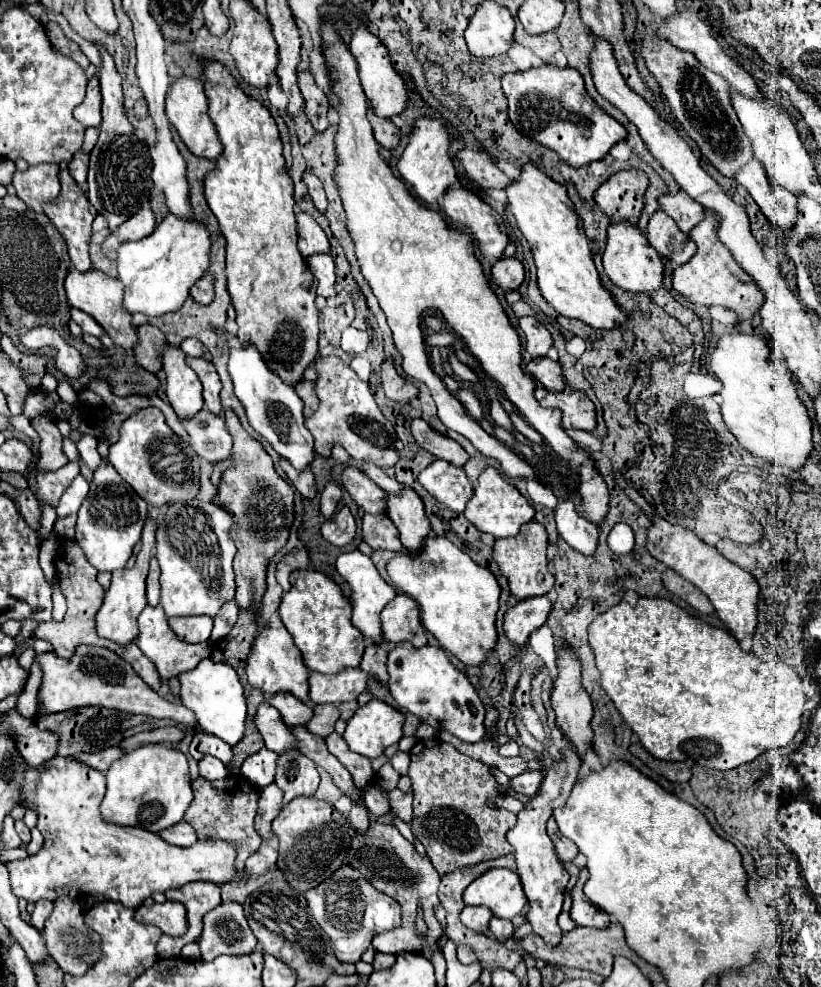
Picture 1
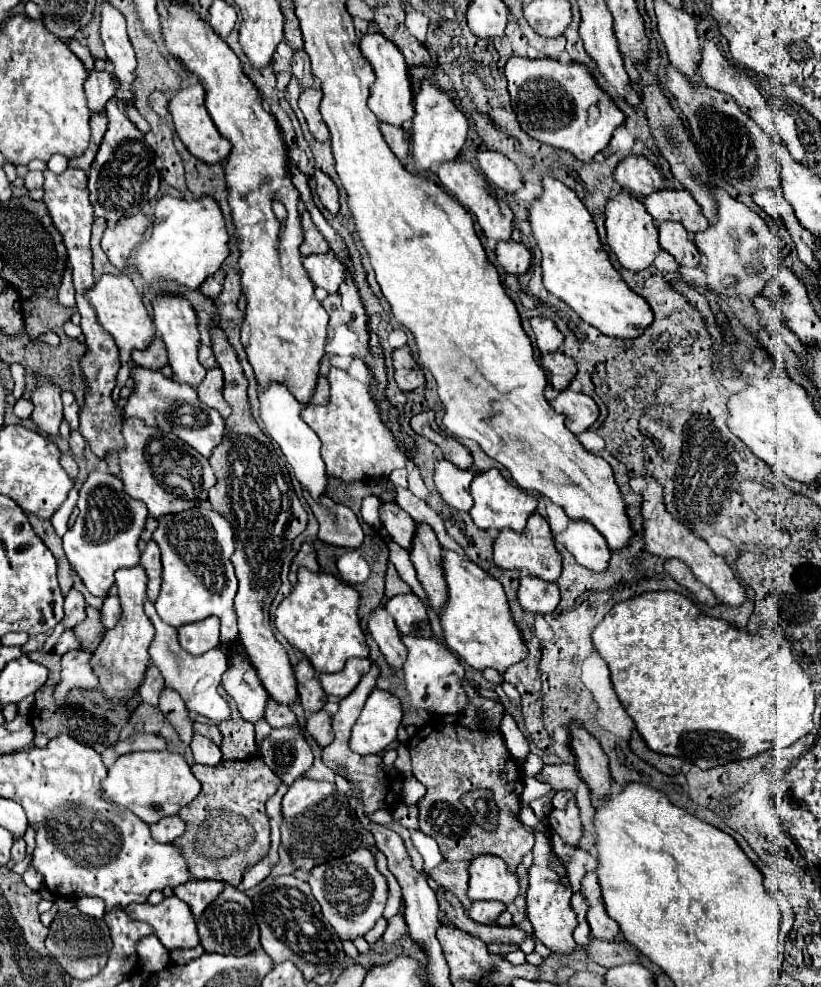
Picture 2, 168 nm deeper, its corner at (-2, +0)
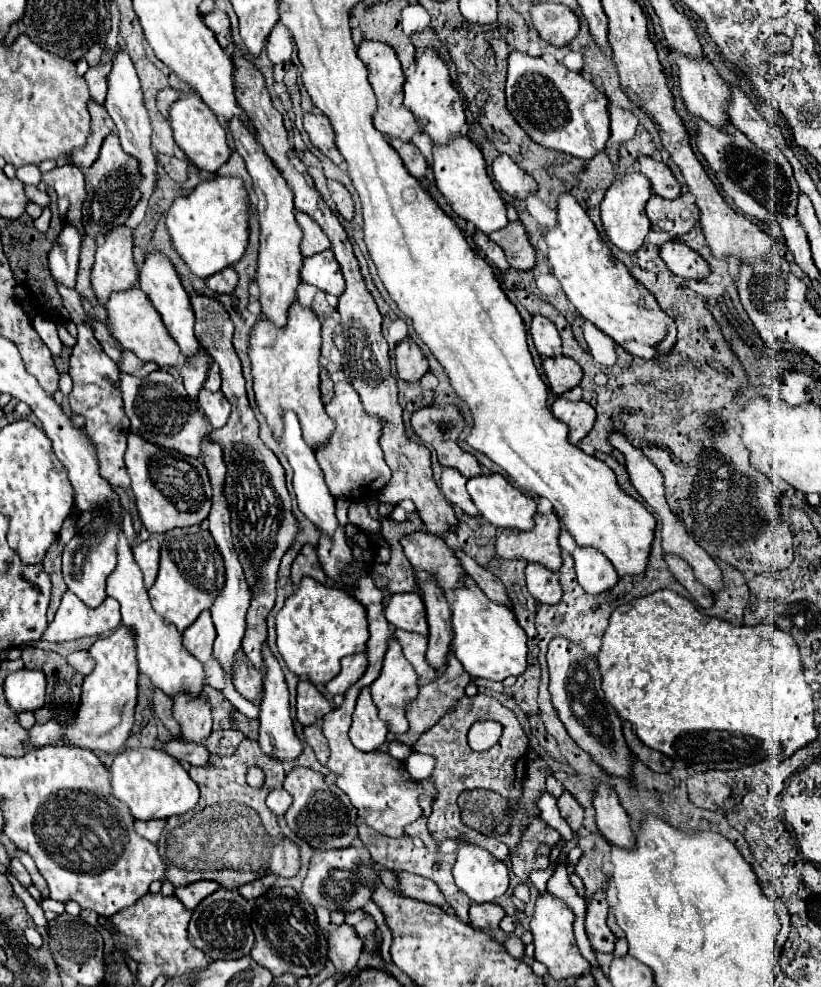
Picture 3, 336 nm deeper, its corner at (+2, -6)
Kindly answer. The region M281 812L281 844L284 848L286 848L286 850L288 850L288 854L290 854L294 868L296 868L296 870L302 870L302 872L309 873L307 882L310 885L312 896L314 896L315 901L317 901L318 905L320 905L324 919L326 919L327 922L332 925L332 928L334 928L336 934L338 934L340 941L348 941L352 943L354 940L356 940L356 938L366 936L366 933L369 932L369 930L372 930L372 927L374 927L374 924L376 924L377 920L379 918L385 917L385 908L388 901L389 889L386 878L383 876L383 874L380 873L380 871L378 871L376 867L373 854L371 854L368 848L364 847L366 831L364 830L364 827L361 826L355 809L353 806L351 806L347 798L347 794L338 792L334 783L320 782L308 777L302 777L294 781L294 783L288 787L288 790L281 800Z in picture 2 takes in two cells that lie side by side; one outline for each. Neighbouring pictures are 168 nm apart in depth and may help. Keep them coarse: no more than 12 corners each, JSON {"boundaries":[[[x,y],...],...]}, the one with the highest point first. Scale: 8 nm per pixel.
{"boundaries":[[[299,778],[282,797],[296,870],[364,846],[347,794]],[[364,846],[307,882],[340,941],[385,917],[386,878]]]}

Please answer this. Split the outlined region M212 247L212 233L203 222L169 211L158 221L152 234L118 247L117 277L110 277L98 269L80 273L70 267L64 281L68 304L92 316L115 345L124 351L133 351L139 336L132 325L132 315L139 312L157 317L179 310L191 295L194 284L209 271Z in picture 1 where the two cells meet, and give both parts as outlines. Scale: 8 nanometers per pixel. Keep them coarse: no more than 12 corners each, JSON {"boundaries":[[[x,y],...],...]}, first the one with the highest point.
{"boundaries":[[[168,212],[124,242],[130,315],[179,310],[209,271],[212,233]],[[70,267],[70,307],[92,316],[124,351],[138,344],[125,287],[98,269]]]}

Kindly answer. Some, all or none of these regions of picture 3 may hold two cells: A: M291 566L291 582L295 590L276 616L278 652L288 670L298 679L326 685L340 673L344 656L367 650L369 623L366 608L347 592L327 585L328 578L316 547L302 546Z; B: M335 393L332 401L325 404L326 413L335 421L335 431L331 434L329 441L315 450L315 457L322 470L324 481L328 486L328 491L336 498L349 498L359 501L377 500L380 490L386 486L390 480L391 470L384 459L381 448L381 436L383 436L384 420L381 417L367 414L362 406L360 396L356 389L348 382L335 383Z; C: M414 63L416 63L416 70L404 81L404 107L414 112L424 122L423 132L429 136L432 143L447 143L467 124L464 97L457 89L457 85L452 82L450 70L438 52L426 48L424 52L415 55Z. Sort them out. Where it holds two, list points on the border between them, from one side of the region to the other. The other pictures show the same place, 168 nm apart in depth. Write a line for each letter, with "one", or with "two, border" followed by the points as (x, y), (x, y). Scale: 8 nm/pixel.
A: two, border (326, 585), (307, 575), (296, 588)
B: one
C: one

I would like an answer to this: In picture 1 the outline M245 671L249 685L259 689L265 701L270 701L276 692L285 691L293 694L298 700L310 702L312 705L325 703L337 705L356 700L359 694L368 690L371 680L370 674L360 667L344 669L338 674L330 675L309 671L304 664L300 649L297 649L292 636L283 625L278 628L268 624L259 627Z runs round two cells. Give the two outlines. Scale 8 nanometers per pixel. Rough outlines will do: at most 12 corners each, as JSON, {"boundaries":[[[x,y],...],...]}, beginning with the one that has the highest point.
{"boundaries":[[[283,625],[259,627],[245,671],[265,701],[310,702],[310,671]],[[360,667],[310,671],[310,704],[341,704],[368,690]]]}

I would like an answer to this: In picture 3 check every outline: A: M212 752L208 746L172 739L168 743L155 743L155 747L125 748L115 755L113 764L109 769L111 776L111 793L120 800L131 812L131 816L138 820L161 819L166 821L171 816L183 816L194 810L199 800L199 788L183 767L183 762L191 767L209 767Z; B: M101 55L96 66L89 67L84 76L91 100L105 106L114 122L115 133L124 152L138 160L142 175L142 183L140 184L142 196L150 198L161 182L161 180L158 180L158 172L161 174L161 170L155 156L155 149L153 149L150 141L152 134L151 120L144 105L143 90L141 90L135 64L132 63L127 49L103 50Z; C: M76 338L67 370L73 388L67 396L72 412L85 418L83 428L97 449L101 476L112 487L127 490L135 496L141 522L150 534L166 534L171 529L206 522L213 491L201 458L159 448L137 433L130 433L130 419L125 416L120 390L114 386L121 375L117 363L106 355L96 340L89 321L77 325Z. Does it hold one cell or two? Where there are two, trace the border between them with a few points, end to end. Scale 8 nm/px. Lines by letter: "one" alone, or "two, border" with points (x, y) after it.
A: two, border (155, 747), (173, 755), (182, 762)
B: two, border (115, 51), (110, 71), (106, 76), (104, 104)
C: two, border (129, 432), (123, 459), (130, 478), (130, 491)

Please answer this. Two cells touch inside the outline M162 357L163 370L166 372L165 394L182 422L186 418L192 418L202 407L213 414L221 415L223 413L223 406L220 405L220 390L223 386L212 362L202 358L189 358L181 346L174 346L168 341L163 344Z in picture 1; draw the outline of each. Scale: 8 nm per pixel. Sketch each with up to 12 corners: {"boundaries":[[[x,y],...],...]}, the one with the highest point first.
{"boundaries":[[[165,341],[165,394],[178,418],[204,405],[203,387],[181,346]],[[202,358],[187,364],[202,384],[205,408],[221,415],[223,386],[216,367]]]}

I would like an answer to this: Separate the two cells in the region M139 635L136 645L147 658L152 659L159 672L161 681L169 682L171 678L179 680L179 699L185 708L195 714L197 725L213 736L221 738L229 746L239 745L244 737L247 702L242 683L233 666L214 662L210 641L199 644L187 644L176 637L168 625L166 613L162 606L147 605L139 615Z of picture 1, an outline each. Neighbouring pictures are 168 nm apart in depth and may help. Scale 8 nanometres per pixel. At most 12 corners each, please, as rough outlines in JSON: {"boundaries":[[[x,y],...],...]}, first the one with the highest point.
{"boundaries":[[[160,605],[144,607],[135,643],[161,681],[211,657],[210,641],[176,637]],[[212,657],[177,676],[197,725],[229,746],[247,702],[233,666]]]}

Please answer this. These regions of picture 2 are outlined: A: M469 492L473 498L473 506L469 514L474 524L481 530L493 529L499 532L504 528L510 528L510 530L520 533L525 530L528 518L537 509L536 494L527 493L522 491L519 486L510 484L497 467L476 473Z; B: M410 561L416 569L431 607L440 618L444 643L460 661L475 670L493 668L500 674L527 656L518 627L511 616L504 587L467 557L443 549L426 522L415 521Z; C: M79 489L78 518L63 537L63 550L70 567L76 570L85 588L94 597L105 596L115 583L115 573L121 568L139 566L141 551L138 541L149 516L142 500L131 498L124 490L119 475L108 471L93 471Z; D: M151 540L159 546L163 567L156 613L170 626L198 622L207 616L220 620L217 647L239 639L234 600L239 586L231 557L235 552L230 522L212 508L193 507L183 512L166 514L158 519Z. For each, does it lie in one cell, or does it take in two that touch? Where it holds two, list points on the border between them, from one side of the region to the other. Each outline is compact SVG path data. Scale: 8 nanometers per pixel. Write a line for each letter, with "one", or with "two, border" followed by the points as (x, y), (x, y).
A: one
B: two, border (443, 549), (440, 566), (446, 586), (446, 598), (443, 606), (436, 612)
C: one
D: one

